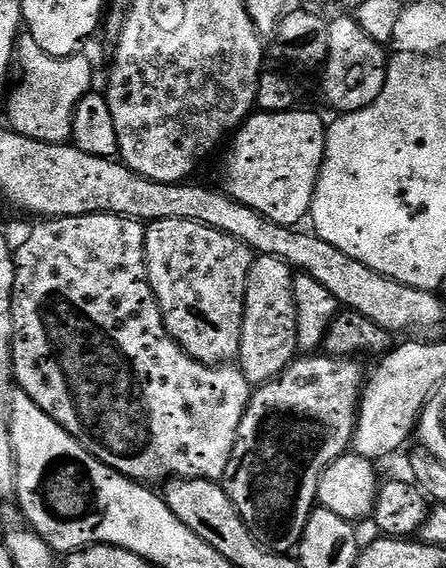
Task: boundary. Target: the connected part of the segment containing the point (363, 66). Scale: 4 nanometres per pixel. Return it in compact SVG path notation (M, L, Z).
M339 17L329 23L329 55L322 70L326 103L338 114L355 113L374 103L386 83L388 54L372 39L356 18Z

